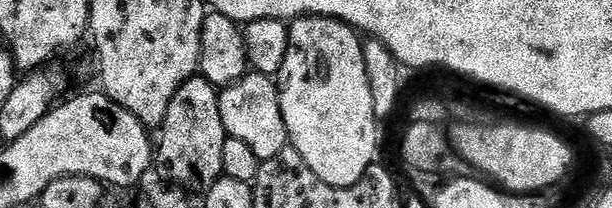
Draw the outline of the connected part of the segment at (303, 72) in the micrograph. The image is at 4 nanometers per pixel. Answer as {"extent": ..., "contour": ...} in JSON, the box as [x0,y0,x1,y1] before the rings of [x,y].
{"extent":[275,18,379,188],"contour":[[[295,18],[288,23],[288,28],[287,56],[283,56],[283,66],[275,81],[283,124],[287,124],[289,145],[299,152],[299,156],[303,156],[303,160],[307,160],[307,168],[311,168],[319,180],[335,188],[354,186],[374,165],[379,126],[371,100],[371,84],[367,80],[367,66],[363,60],[362,39],[358,31],[337,18]]]}

